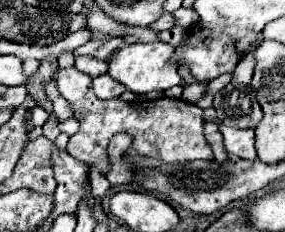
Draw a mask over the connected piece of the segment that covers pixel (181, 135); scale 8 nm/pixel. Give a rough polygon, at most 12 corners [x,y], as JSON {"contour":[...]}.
{"contour":[[75,67],[57,73],[79,131],[67,151],[109,173],[127,157],[213,159],[203,109],[181,99],[99,99]]}

